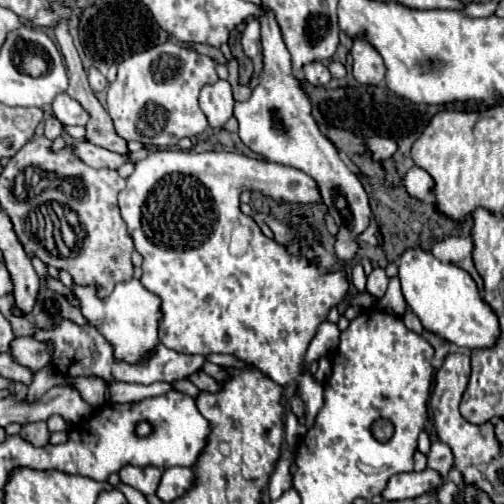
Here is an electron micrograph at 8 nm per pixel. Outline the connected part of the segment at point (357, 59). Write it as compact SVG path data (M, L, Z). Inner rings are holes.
M354 40L352 46L352 58L354 58L354 78L360 84L372 84L378 86L384 82L384 62L380 60L380 54L374 48L368 48L368 44L360 44L360 40Z

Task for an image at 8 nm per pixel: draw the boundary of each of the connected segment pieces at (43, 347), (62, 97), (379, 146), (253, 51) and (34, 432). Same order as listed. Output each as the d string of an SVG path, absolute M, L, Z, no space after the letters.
M16 338L12 342L12 356L18 364L36 372L52 360L52 346L34 338Z
M62 92L54 98L52 112L64 126L72 126L72 124L84 126L90 120L90 114L82 108L82 104L78 100L74 100L72 96L68 96L66 92Z
M368 138L368 148L372 152L372 158L378 160L378 162L384 162L384 160L392 158L398 150L396 142L388 140L388 138Z
M256 18L248 20L246 30L242 32L242 48L246 56L254 58L256 54L262 52L262 40L260 40L260 22Z
M44 420L42 422L28 422L22 426L20 436L24 436L26 440L32 440L32 444L48 444L50 430Z

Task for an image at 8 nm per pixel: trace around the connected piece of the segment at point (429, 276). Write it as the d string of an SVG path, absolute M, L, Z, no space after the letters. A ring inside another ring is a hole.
M410 248L400 256L398 278L408 308L420 318L426 330L470 350L488 348L496 342L500 334L498 318L490 310L490 306L482 302L476 282L466 270L458 268L456 264L440 262L420 248Z

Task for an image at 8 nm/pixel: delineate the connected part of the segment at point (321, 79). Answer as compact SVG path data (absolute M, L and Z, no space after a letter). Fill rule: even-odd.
M310 62L310 64L304 64L302 70L300 70L300 76L302 80L306 80L308 84L312 86L322 86L326 82L330 82L330 74L326 70L326 66L322 62Z

